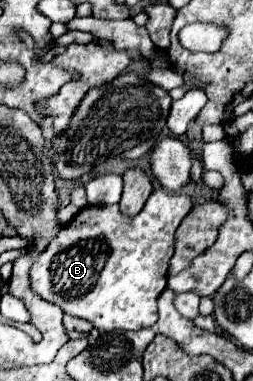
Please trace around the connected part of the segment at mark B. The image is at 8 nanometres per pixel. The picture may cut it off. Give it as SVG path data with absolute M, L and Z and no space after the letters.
M154 190L134 218L120 214L118 204L82 208L32 266L30 282L34 290L38 290L38 294L48 302L58 304L66 314L88 320L98 332L142 330L152 326L158 320L156 300L166 288L168 260L174 254L174 230L193 206L191 197L176 192L173 194Z

